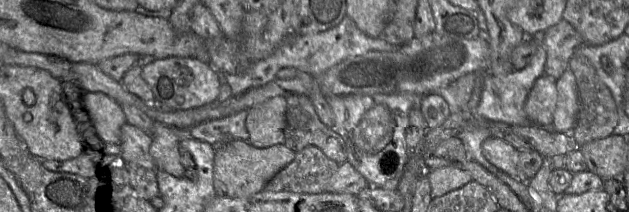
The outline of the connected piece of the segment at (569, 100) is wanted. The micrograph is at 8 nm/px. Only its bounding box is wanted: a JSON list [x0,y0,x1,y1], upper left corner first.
[553,69,579,133]

